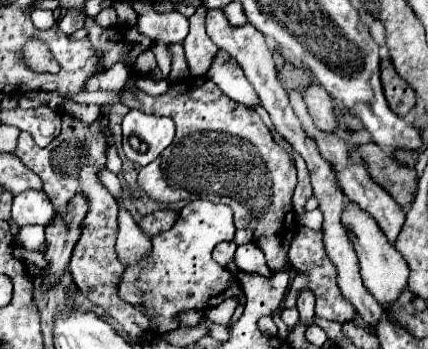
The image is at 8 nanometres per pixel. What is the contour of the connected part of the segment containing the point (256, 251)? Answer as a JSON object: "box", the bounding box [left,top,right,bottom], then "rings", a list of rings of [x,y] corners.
{"box":[233,241,273,277],"rings":[[[253,241],[238,246],[233,261],[240,270],[258,272],[265,277],[273,275],[266,265],[264,254]]]}

